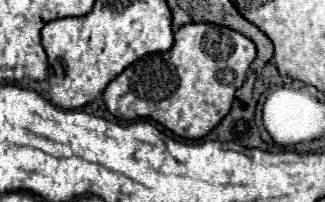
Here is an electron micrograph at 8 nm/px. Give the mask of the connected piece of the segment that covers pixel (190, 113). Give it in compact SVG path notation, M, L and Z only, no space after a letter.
M188 23L174 35L174 45L168 53L146 55L124 69L104 89L104 103L116 119L152 119L182 139L202 139L208 135L232 109L234 93L242 87L246 71L256 57L256 45L238 31L212 23Z

